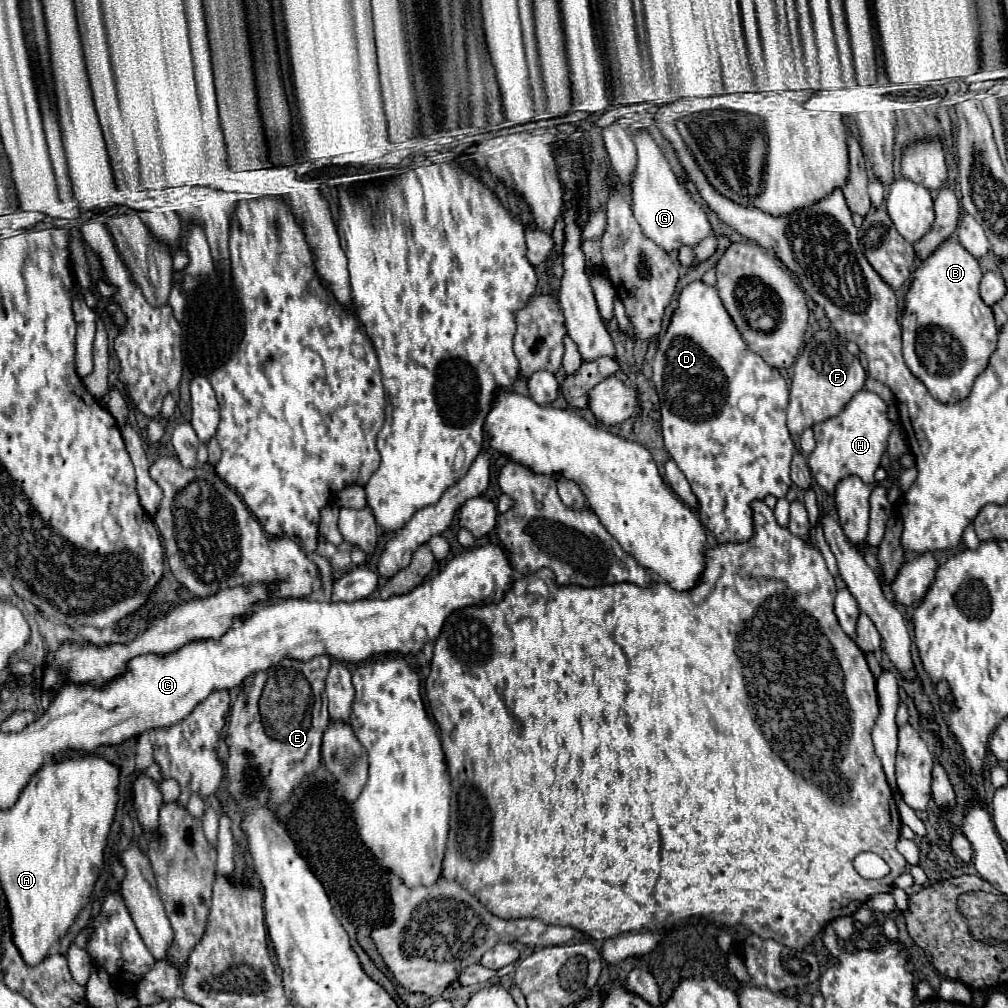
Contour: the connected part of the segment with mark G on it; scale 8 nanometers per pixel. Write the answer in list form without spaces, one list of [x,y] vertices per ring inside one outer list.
[[[646,129],[634,133],[634,143],[638,149],[638,167],[632,181],[632,213],[640,223],[644,235],[668,253],[678,251],[682,245],[698,245],[698,241],[706,239],[712,233],[706,211],[690,197],[686,187],[678,181],[664,153]]]

